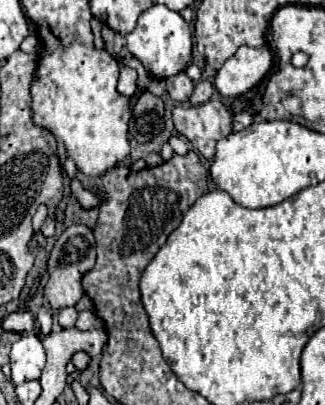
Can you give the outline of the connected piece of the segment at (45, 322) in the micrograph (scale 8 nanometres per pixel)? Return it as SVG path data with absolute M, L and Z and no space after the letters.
M43 304L43 306L39 308L39 312L37 312L37 322L39 322L43 334L51 332L51 310L49 310L47 304Z

